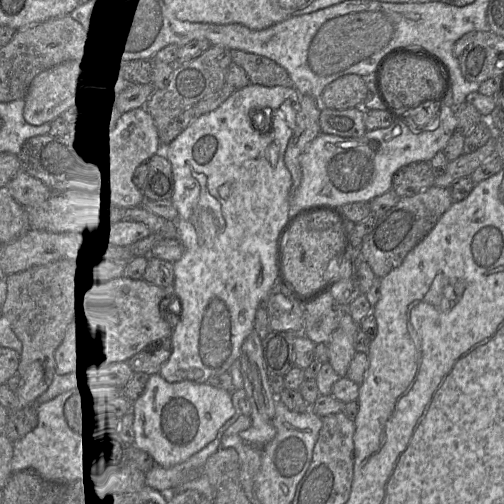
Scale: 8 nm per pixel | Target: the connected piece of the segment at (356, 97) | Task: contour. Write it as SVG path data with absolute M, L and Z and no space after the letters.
M346 74L328 84L320 104L323 108L346 110L361 107L367 97L366 79L357 74Z

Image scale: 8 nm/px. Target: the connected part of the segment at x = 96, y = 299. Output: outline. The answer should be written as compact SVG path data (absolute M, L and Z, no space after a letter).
M126 275L118 276L100 287L95 287L84 299L69 333L55 351L56 373L108 375L115 365L122 361L130 361L149 343L170 338L173 328L163 319L159 310L162 288L143 278Z

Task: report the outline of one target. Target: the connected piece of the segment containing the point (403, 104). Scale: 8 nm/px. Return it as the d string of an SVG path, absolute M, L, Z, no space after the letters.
M407 55L389 60L380 75L386 99L391 106L403 111L439 96L444 85L444 78L434 64Z

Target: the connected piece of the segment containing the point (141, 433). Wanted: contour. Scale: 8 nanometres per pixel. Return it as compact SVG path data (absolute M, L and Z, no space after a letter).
M159 373L150 375L142 396L134 401L137 447L149 453L156 465L171 467L183 463L202 450L217 436L220 428L234 415L231 392L209 383L191 381L167 382Z

